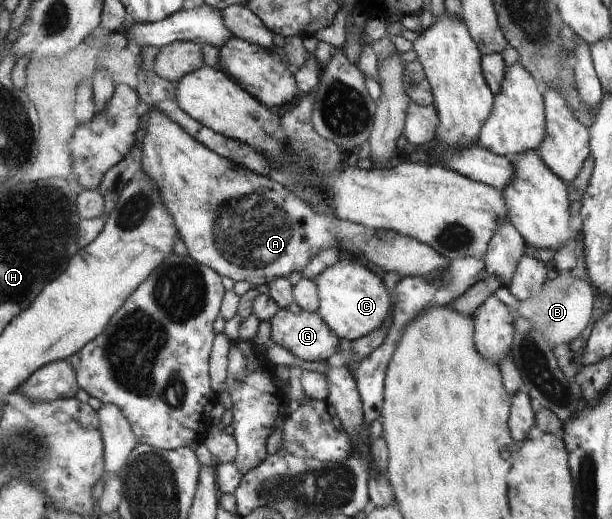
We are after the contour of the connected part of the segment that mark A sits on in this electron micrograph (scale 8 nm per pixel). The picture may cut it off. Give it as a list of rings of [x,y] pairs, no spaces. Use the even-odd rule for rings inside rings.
[[[141,106],[140,109],[140,119],[143,117],[146,124],[146,135],[141,145],[140,169],[155,185],[160,185],[162,203],[174,218],[174,225],[189,257],[220,276],[229,277],[235,282],[246,281],[252,287],[263,289],[273,280],[286,278],[294,271],[302,271],[320,251],[332,247],[344,249],[344,252],[354,257],[364,256],[384,272],[395,272],[401,277],[417,276],[435,280],[450,268],[448,259],[416,238],[392,231],[374,231],[368,226],[340,220],[338,217],[328,218],[323,214],[316,214],[312,207],[296,198],[279,182],[263,177],[262,174],[251,173],[195,141],[182,126],[156,107],[150,109]]]

